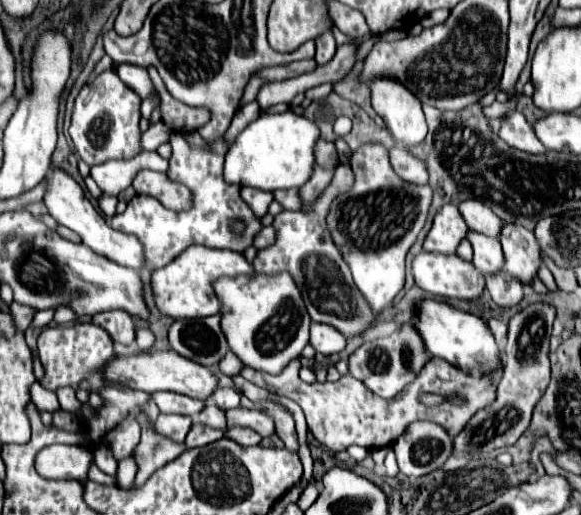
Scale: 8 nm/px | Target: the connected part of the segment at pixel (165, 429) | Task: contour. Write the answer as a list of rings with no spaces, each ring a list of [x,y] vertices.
[[[159,414],[155,428],[157,428],[157,432],[173,438],[175,442],[183,442],[189,428],[191,428],[191,418],[189,416],[177,416],[177,414]]]

